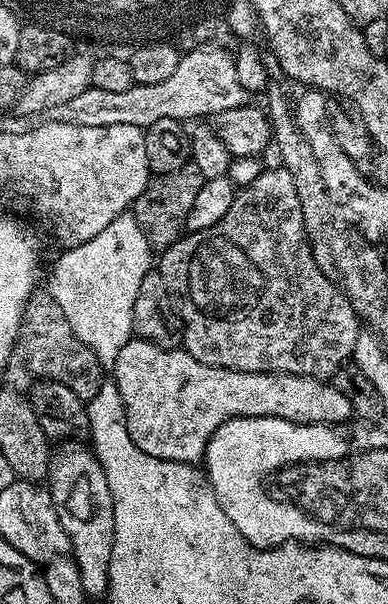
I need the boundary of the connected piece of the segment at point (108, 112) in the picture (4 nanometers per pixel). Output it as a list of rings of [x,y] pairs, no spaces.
[[[211,46],[203,47],[194,48],[190,53],[187,51],[183,55],[180,66],[176,66],[176,71],[164,82],[156,82],[155,84],[134,83],[128,90],[100,90],[91,86],[77,94],[76,98],[48,109],[44,113],[45,119],[50,122],[72,123],[77,126],[127,125],[145,130],[148,126],[152,126],[152,122],[160,122],[160,118],[194,122],[199,118],[213,117],[215,112],[243,107],[247,103],[248,93],[237,78],[235,57],[229,51],[214,49]]]

